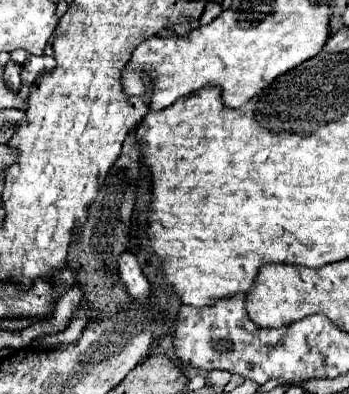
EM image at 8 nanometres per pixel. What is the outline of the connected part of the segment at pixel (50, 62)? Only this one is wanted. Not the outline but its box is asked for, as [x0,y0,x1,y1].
[19,55,56,102]

